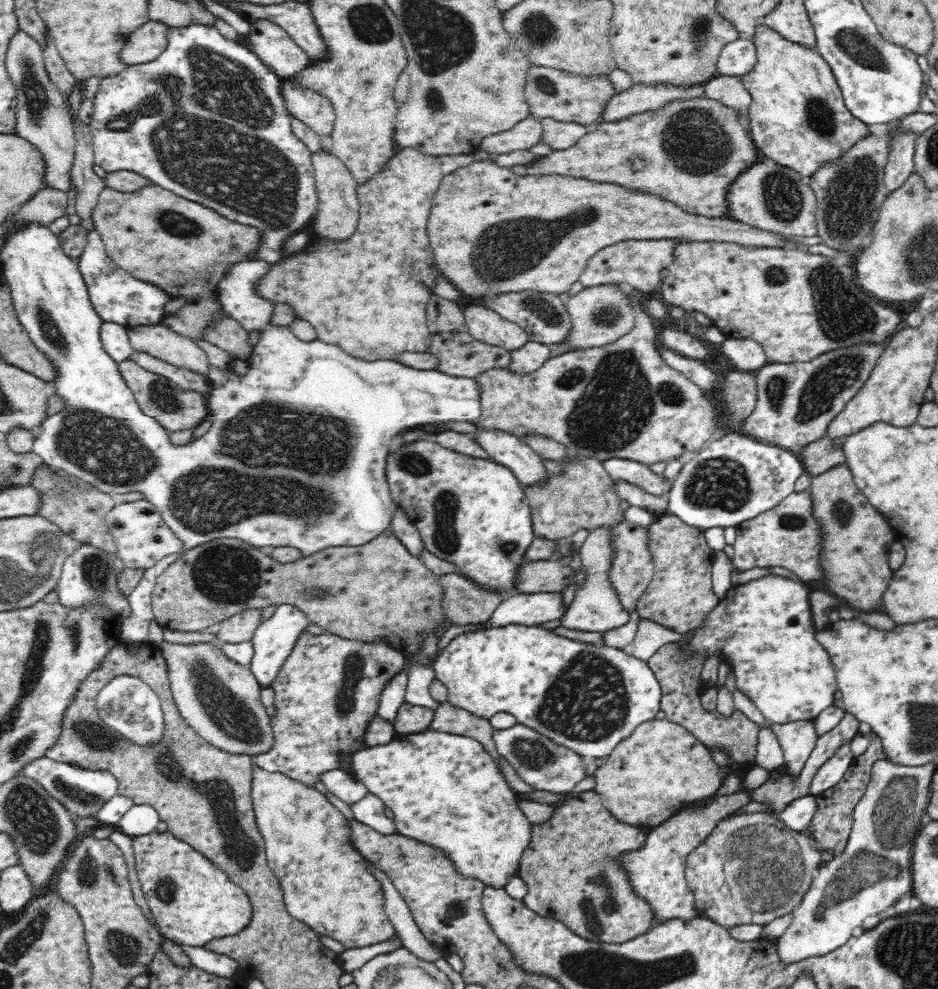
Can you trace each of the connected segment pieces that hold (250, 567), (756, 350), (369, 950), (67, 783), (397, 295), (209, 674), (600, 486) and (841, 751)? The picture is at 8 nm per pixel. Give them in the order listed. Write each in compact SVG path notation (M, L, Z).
M392 530L382 532L376 540L362 544L360 548L326 548L324 552L316 552L288 564L262 554L260 548L246 544L244 540L218 538L186 550L156 578L156 586L152 590L154 620L164 628L180 632L200 632L202 628L228 620L238 612L262 610L272 604L288 604L302 610L308 620L320 624L324 632L364 642L386 640L396 646L396 650L406 654L416 652L418 642L444 620L442 586L438 576L430 572L420 558L414 558L408 552Z
M750 338L724 340L722 354L728 358L728 362L732 362L736 372L758 372L760 368L770 364L764 354L764 348L756 340L750 340Z
M394 934L392 938L380 942L380 944L370 944L370 946L364 946L364 948L350 948L350 950L344 950L340 954L340 960L342 960L342 966L344 966L344 972L352 972L356 968L360 968L362 964L368 964L372 958L380 956L380 954L388 954L388 952L394 952L394 950L400 950L404 948L402 940Z
M40 758L30 762L28 766L24 766L22 770L24 776L32 778L34 782L42 784L52 798L56 798L62 806L66 806L72 814L78 814L82 818L92 818L96 816L96 812L100 812L100 808L112 800L114 796L118 796L118 780L112 772L108 770L92 770L92 768L84 768L84 766L76 766L76 764L66 764L66 762L56 762L52 758Z
M402 148L396 156L392 156L392 160L384 166L384 170L380 170L376 176L372 176L372 180L368 180L366 184L358 184L356 196L358 196L358 200L360 200L360 222L358 222L358 228L354 230L354 234L352 234L350 238L346 238L346 240L330 240L330 238L320 238L320 236L316 236L316 238L312 238L312 240L308 242L308 246L306 246L304 250L300 250L300 252L296 252L296 254L292 254L292 256L284 256L282 260L270 262L268 272L256 282L254 294L260 296L260 298L264 298L264 300L268 300L268 302L272 302L274 306L276 306L276 304L288 304L288 306L292 306L292 308L296 310L294 314L296 314L300 320L306 320L306 322L310 322L310 324L316 328L318 340L322 340L322 342L326 342L326 344L334 344L334 346L342 348L346 354L350 354L350 356L354 356L354 358L384 360L384 362L388 362L388 360L394 360L396 354L400 354L400 352L426 352L428 344L432 342L432 338L430 338L430 328L428 328L428 320L426 320L426 308L428 308L428 304L432 302L432 298L438 296L438 294L436 294L436 286L440 284L440 280L442 280L442 282L448 280L448 278L442 274L442 270L438 268L438 264L436 264L434 252L432 252L432 248L430 248L428 228L426 228L426 226L428 226L428 220L430 220L430 214L432 214L432 208L434 208L434 196L436 196L436 192L438 192L438 188L440 188L440 184L442 184L442 178L448 176L448 174L452 174L452 172L456 172L458 168L466 168L466 166L470 166L472 162L478 162L476 158L478 158L476 152L474 152L474 154L458 154L458 156L430 156L430 154L420 152L420 150L416 150L416 148Z
M162 642L168 680L180 716L210 744L230 754L258 756L274 746L272 718L260 700L262 684L250 666L230 660L220 644L212 642Z
M572 452L568 460L562 462L560 472L548 474L538 484L524 486L524 494L532 508L534 534L538 538L556 542L560 538L572 538L578 530L594 532L598 528L614 528L626 520L616 482L610 478L604 464L596 458L580 456L578 452Z
M848 740L844 746L838 748L838 752L834 752L834 756L816 772L812 786L810 786L810 796L818 796L828 788L834 788L838 782L842 782L842 778L846 776L848 768L852 766L856 754L852 752L852 740Z

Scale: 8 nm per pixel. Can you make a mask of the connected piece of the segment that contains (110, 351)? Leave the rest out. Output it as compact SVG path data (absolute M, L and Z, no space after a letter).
M102 322L100 326L100 342L104 346L104 352L120 366L122 362L128 362L134 354L134 348L128 338L128 330L122 324L114 322Z

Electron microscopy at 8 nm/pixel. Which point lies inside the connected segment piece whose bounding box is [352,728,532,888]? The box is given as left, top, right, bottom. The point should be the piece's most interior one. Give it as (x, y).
(446, 791)

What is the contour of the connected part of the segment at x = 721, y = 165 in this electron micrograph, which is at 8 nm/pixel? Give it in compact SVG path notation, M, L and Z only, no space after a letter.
M692 98L692 100L678 100L666 104L662 110L644 112L630 116L620 122L602 122L602 128L596 132L588 132L580 142L568 150L550 152L536 162L532 162L526 170L528 176L572 176L572 178L586 178L594 182L608 182L620 184L632 190L650 192L662 196L664 200L680 206L692 216L704 218L724 218L728 216L728 188L732 182L744 174L750 166L766 160L762 152L754 146L750 138L750 130L746 130L738 122L736 110L720 104L718 100L708 98Z

